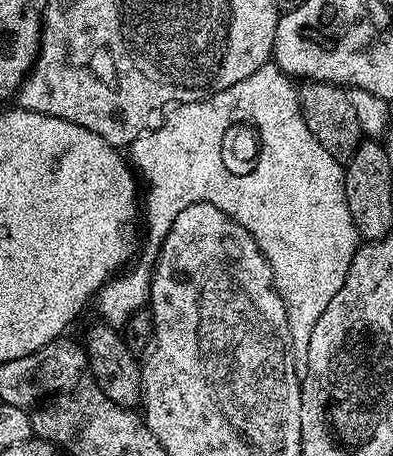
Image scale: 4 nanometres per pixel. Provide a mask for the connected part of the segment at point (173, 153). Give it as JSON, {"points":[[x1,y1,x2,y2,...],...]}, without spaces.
{"points":[[273,62,260,66,256,74,248,74,244,82,236,82,236,86,228,86,228,90,220,90,203,100,177,105,171,112,174,113,155,132,147,130,129,145,129,159,141,183,150,187,144,192,146,228,144,224,140,251,133,263,99,290,96,297,98,312,102,315,99,317,110,327,121,329,132,313,147,307,150,273,154,271,158,252,179,209,190,204,211,204,244,226,264,254,272,270,274,289,280,294,288,314,294,369,301,378,308,370,308,342,312,342,312,330,316,322,320,322,320,314,328,310,328,302,336,298,336,290,344,286,348,266,360,243,344,194,346,174,343,165,328,154,320,142,316,142,312,130,308,130,308,122,304,120,295,81]]}

